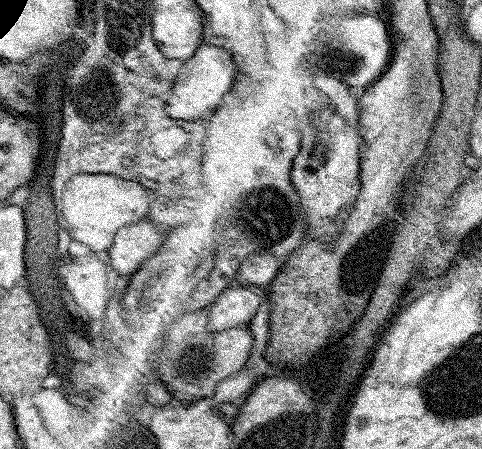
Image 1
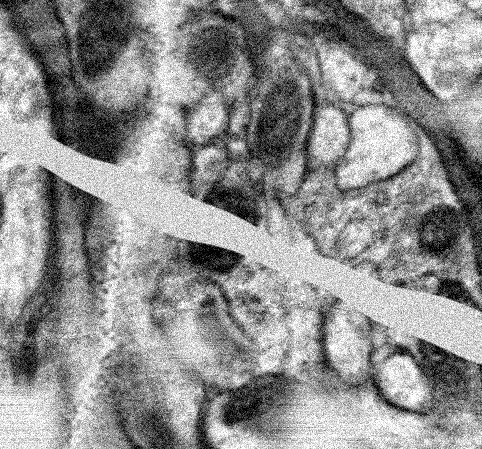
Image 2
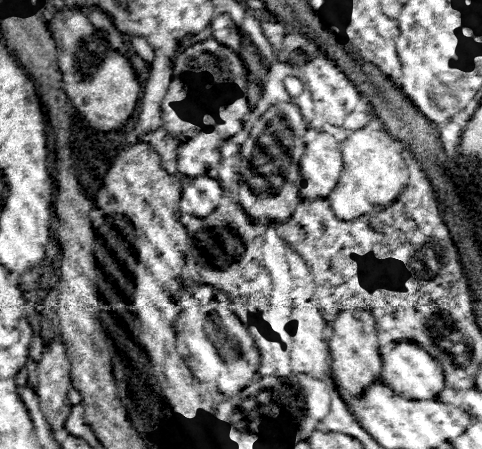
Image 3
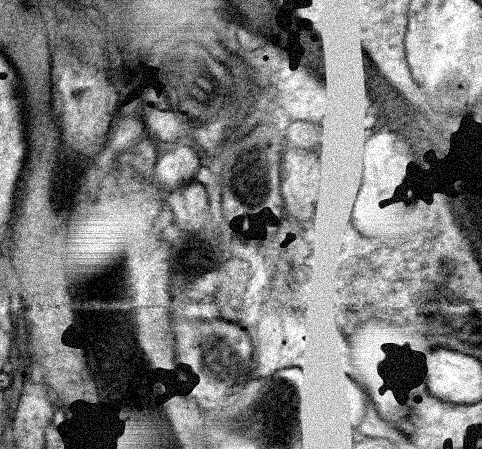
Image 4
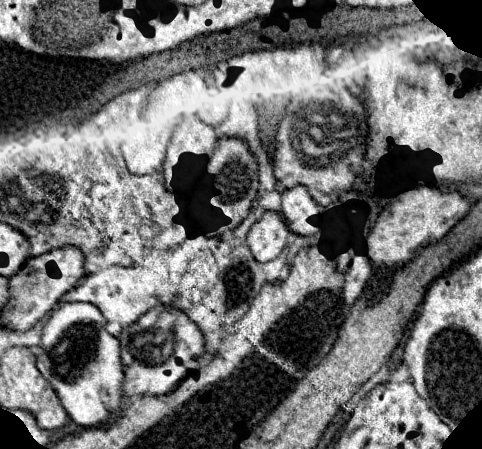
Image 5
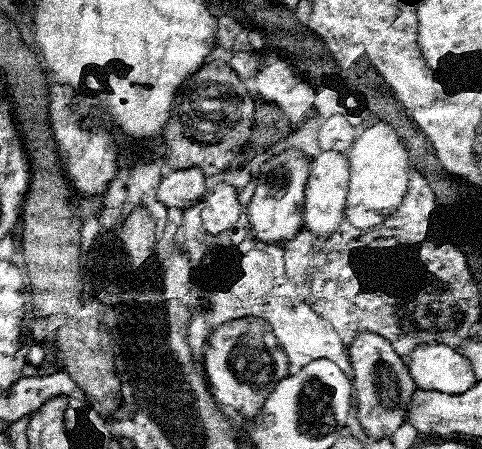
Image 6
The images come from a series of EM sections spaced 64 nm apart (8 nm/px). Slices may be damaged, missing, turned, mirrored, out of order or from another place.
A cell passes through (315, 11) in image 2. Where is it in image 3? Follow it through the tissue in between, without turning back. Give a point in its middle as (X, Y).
(292, 42)

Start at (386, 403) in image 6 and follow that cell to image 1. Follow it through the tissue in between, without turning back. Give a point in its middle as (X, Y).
(196, 92)

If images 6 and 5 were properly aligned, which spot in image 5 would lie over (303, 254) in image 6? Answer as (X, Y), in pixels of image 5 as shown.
(167, 230)

